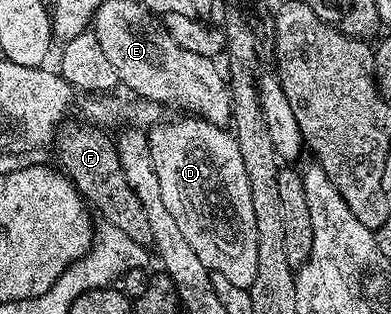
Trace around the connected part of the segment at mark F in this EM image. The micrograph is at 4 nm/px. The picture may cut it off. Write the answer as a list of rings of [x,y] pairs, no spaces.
[[[71,120],[62,121],[57,126],[55,133],[55,148],[59,150],[58,163],[65,172],[66,176],[76,186],[78,192],[86,201],[99,213],[102,214],[103,220],[106,223],[113,224],[123,230],[138,245],[147,248],[152,245],[154,240],[151,234],[151,226],[148,225],[147,214],[144,213],[142,203],[136,197],[134,190],[127,183],[127,178],[120,165],[119,154],[116,146],[116,141],[105,134],[102,127],[88,122],[71,122]]]

